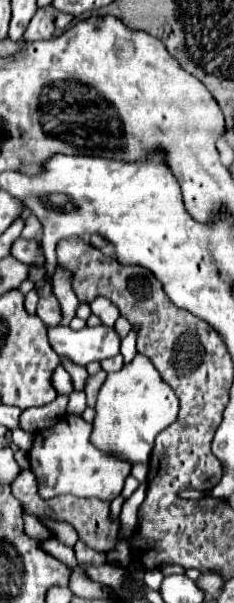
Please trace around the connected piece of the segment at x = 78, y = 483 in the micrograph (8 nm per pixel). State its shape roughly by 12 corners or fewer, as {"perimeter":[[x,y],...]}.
{"perimeter":[[68,414],[28,450],[38,494],[114,500],[132,464]]}

